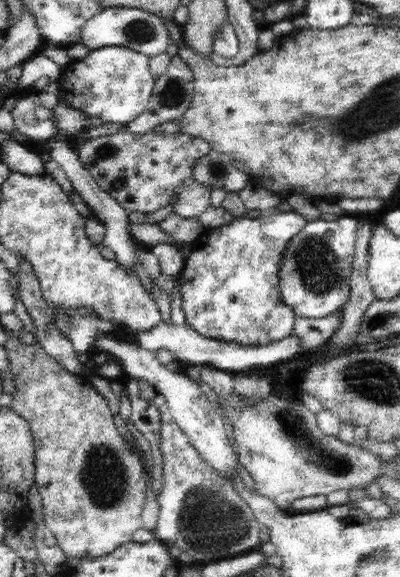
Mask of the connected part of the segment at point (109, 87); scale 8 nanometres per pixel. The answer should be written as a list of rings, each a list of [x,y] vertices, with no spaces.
[[[108,46],[89,50],[82,60],[71,61],[59,79],[60,99],[72,107],[86,112],[90,117],[102,119],[106,123],[127,125],[146,111],[153,92],[155,79],[149,70],[149,57],[122,46]]]

